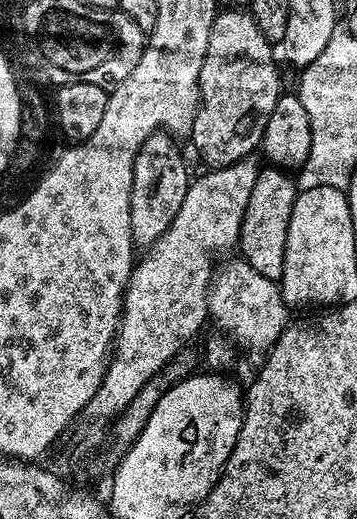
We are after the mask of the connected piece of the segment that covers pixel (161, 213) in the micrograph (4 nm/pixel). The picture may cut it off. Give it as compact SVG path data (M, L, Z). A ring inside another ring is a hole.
M164 130L153 132L144 149L136 156L132 172L131 224L133 242L136 247L148 248L170 228L175 214L186 198L191 175L175 146L176 141Z

